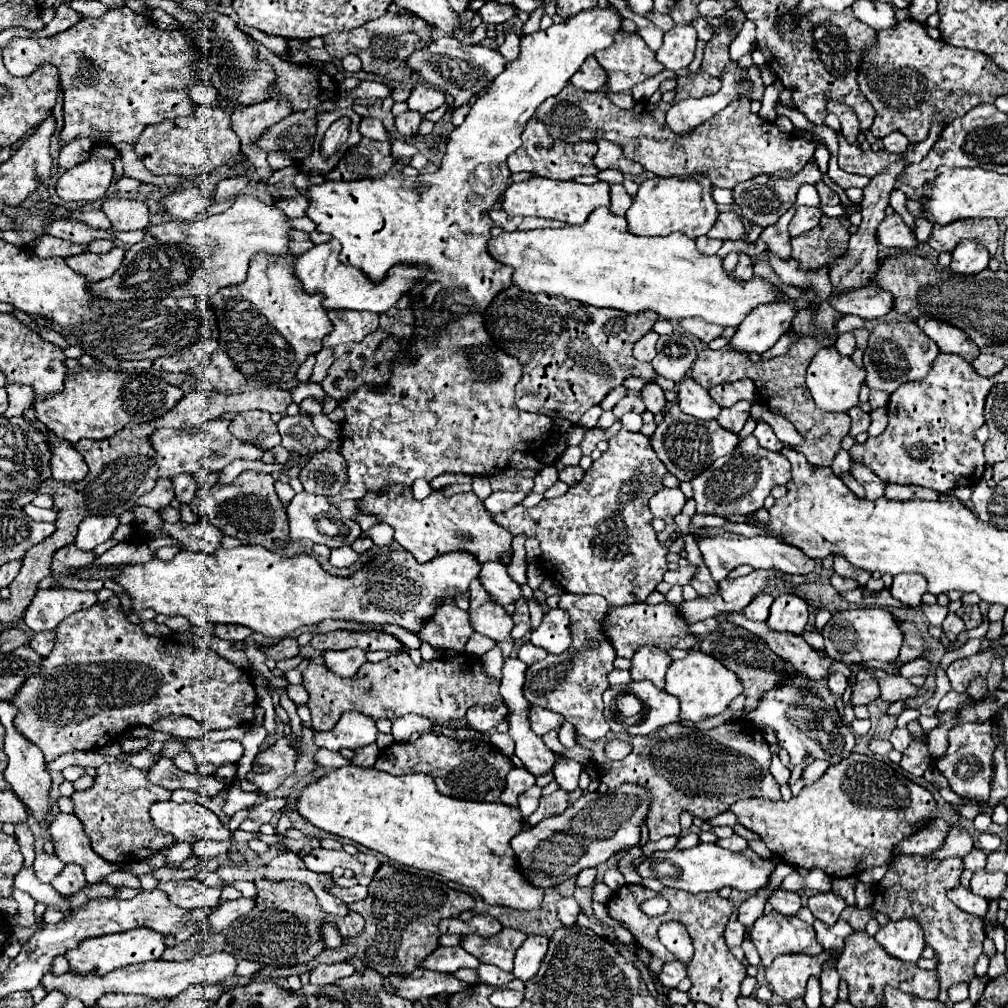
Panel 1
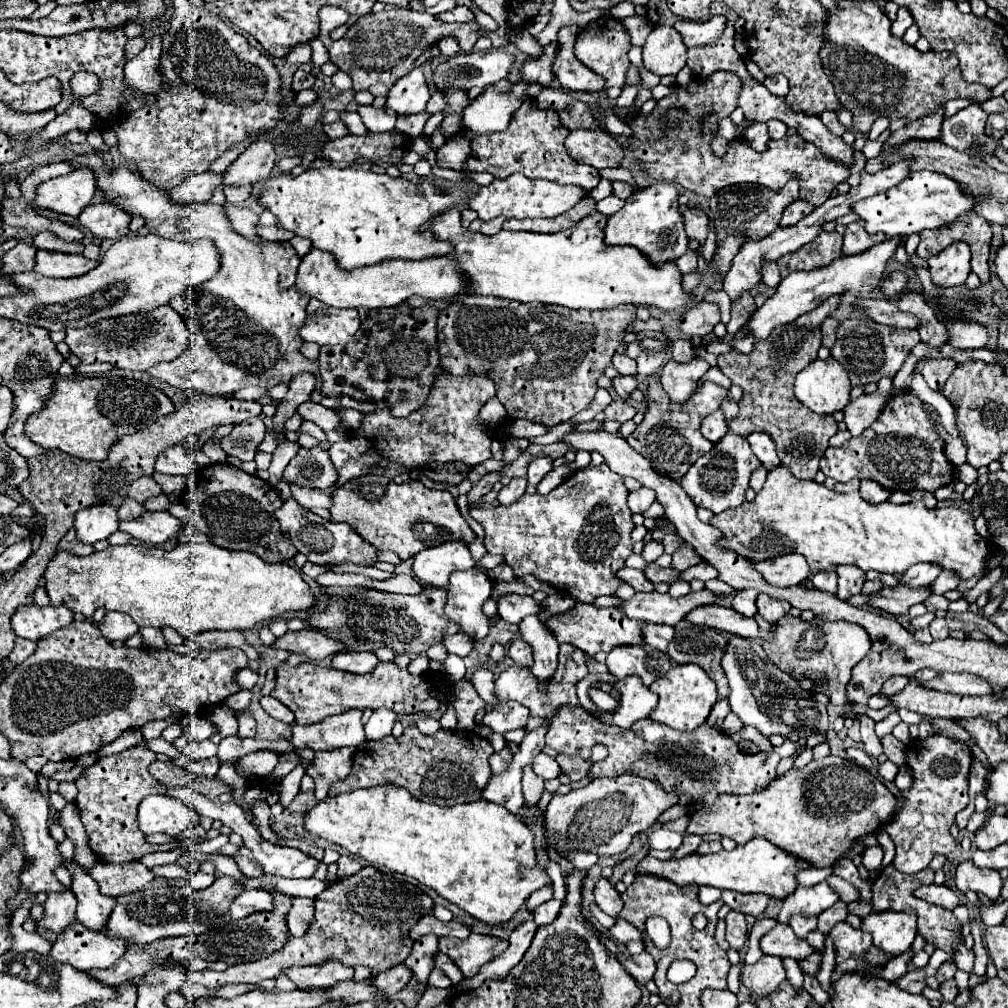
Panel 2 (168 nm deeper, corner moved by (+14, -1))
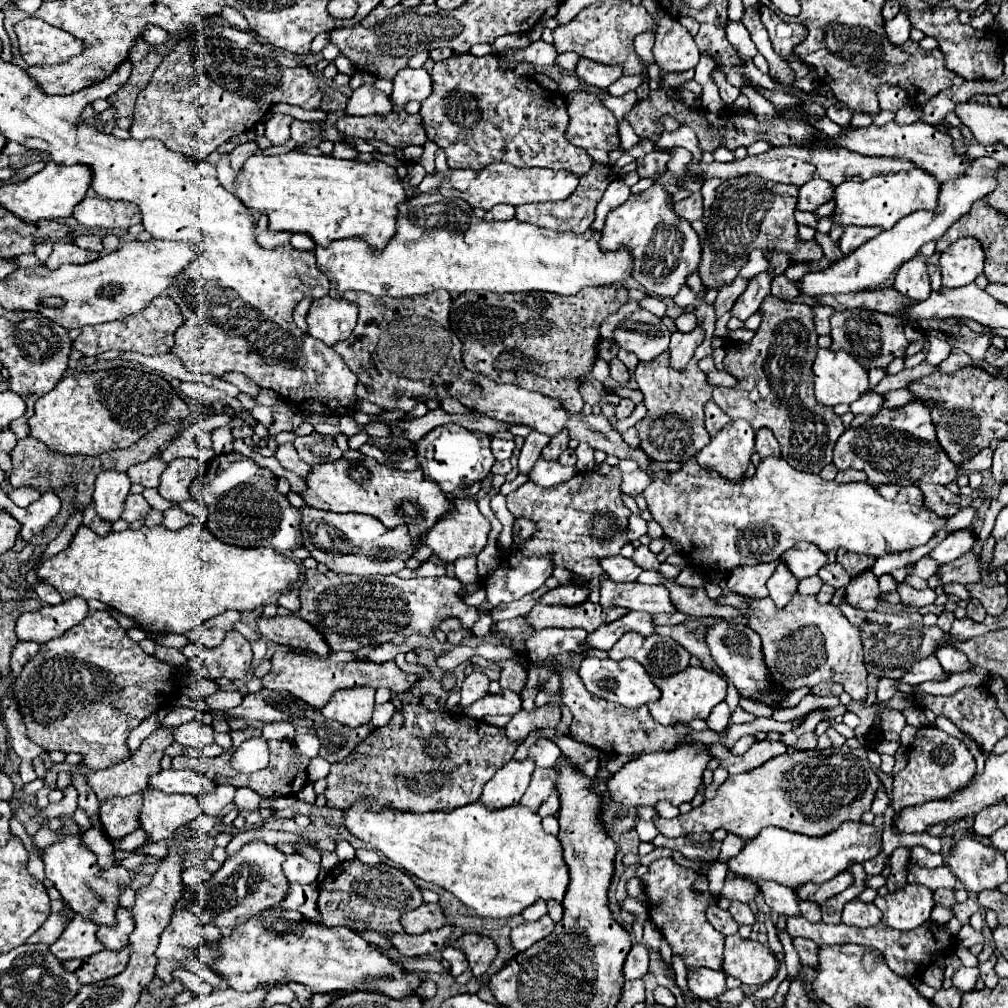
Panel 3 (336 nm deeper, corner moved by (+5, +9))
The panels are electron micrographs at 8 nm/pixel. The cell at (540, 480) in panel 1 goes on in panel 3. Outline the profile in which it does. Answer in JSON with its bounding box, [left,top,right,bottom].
[541,432,569,460]

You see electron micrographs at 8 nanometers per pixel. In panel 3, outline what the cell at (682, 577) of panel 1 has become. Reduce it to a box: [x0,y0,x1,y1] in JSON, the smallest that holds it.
[601,556,643,582]

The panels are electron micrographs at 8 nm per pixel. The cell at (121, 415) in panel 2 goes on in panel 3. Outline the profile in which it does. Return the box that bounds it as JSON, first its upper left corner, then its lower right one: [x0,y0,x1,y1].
[29,368,189,456]

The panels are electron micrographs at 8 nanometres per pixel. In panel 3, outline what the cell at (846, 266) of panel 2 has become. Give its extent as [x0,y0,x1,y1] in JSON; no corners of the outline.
[797,158,999,296]

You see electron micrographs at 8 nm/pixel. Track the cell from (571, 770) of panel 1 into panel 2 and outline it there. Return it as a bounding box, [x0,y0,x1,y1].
[532,752,560,780]

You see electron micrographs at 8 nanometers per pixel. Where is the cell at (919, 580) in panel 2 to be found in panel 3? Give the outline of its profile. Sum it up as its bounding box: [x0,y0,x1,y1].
[931,532,975,564]

